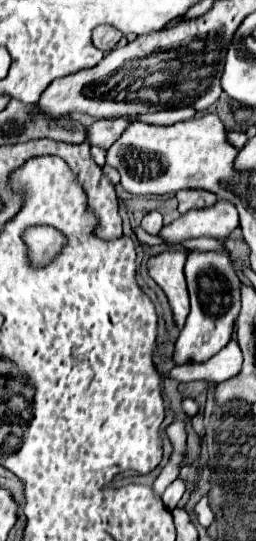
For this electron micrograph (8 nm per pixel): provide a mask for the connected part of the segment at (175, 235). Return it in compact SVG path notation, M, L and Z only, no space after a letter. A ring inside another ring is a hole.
M218 200L210 208L200 208L200 210L190 210L182 214L178 220L172 224L164 226L160 230L160 236L168 244L178 244L188 238L198 238L198 236L208 236L208 238L226 238L230 236L232 230L238 228L238 212L232 204L226 200Z

